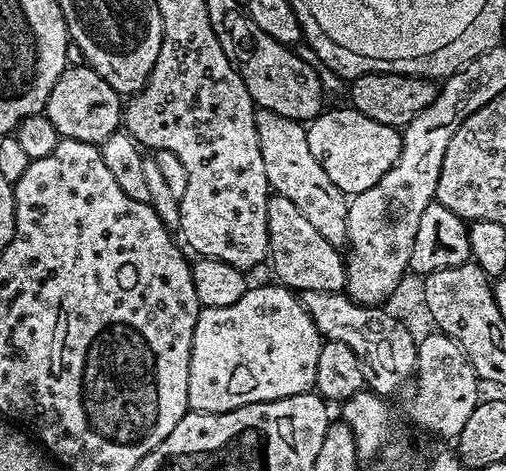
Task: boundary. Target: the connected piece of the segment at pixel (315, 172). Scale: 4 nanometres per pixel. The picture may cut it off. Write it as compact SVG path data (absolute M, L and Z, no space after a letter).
M258 109L255 113L255 132L259 134L259 152L263 152L263 168L267 168L267 180L273 194L282 194L303 212L303 217L311 223L319 236L332 246L341 248L348 243L347 212L350 199L335 184L331 184L331 176L319 168L319 160L315 160L311 152L311 144L307 144L306 127L287 116L279 116L279 112Z

